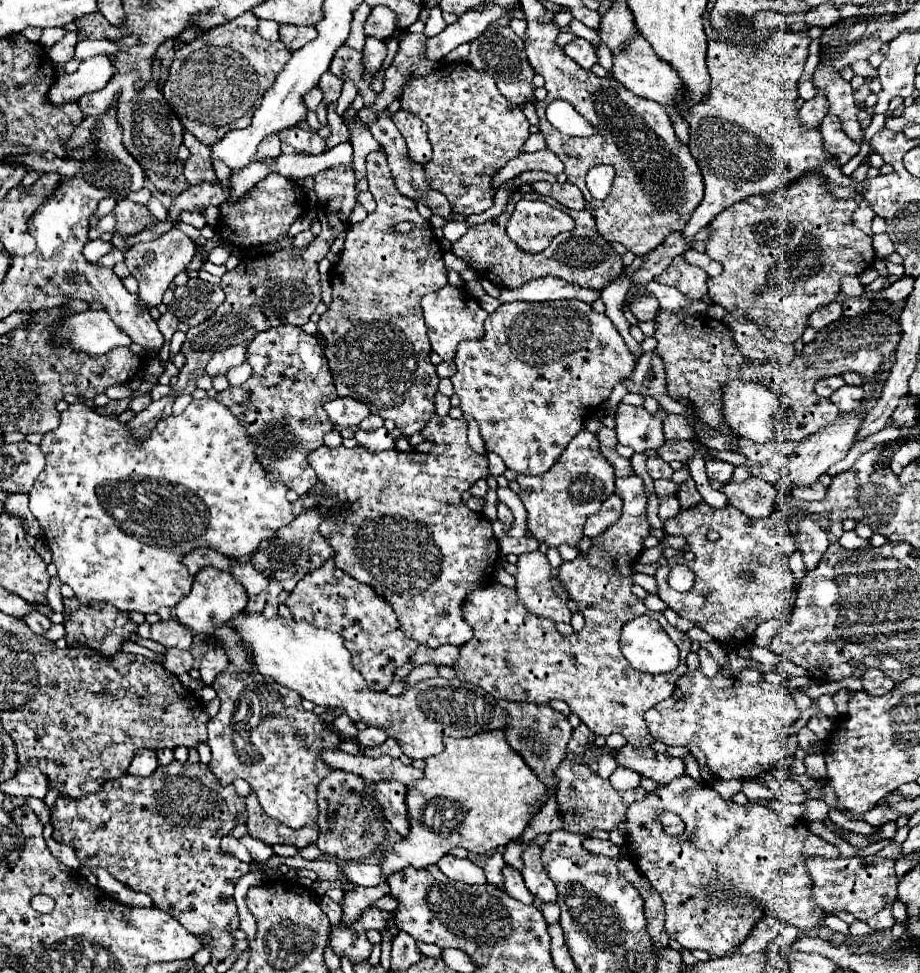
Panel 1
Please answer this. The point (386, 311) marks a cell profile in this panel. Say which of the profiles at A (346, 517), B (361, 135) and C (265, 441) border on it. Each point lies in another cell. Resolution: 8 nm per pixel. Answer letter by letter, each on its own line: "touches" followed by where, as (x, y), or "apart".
A: touches (428, 422)
B: touches (365, 160)
C: touches (330, 372)

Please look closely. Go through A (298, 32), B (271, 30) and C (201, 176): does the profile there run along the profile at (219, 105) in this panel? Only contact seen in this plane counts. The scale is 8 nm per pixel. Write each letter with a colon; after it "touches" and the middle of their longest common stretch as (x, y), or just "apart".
A: touches (284, 45)
B: touches (261, 35)
C: touches (197, 138)

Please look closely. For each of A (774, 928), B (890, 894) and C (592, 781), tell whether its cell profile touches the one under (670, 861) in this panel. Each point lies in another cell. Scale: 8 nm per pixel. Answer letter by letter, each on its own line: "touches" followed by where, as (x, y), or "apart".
A: touches (755, 924)
B: touches (811, 879)
C: touches (631, 804)

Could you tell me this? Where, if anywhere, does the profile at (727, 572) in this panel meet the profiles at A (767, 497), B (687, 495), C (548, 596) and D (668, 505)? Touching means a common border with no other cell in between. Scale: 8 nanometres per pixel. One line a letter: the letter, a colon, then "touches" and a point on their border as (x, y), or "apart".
A: touches (748, 515)
B: touches (692, 507)
C: apart
D: touches (675, 516)

